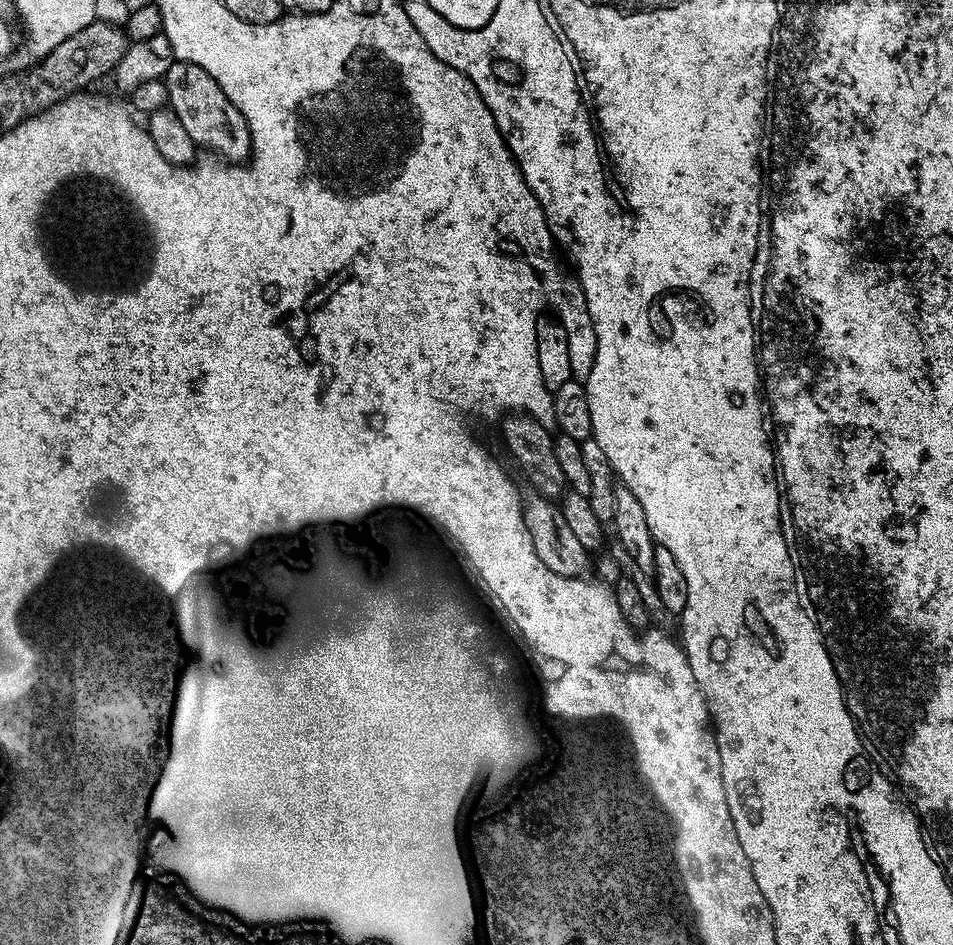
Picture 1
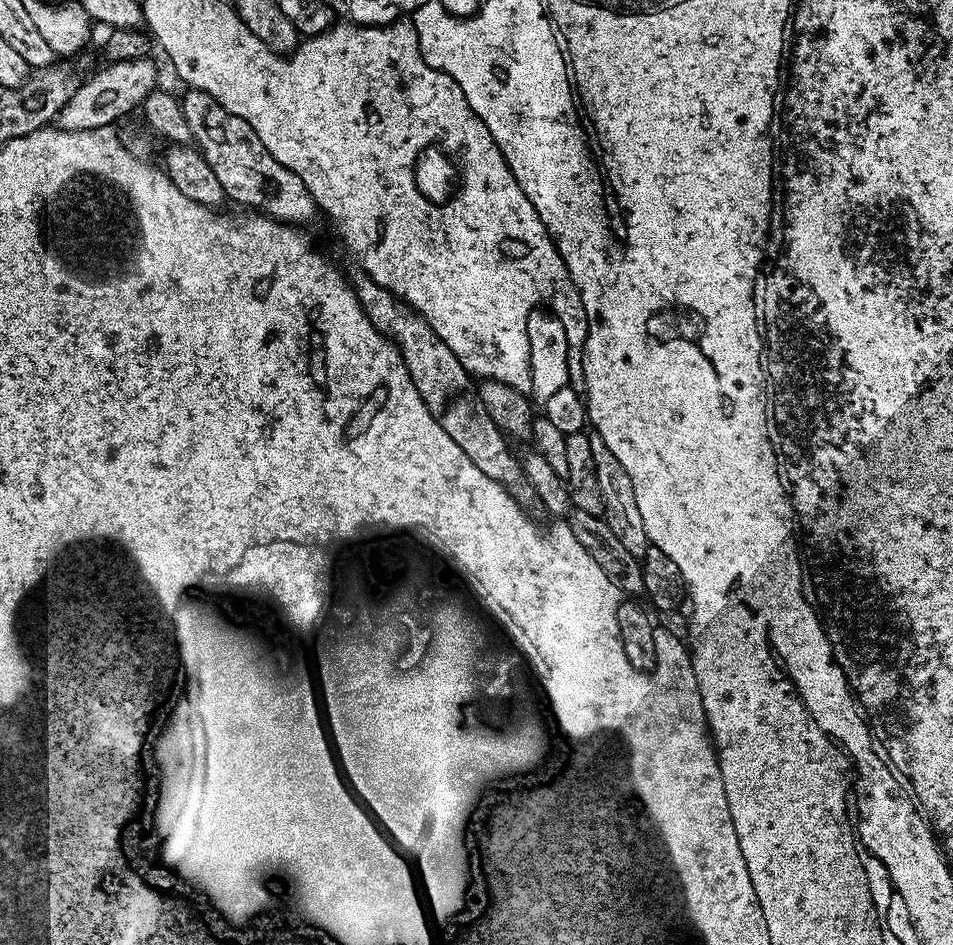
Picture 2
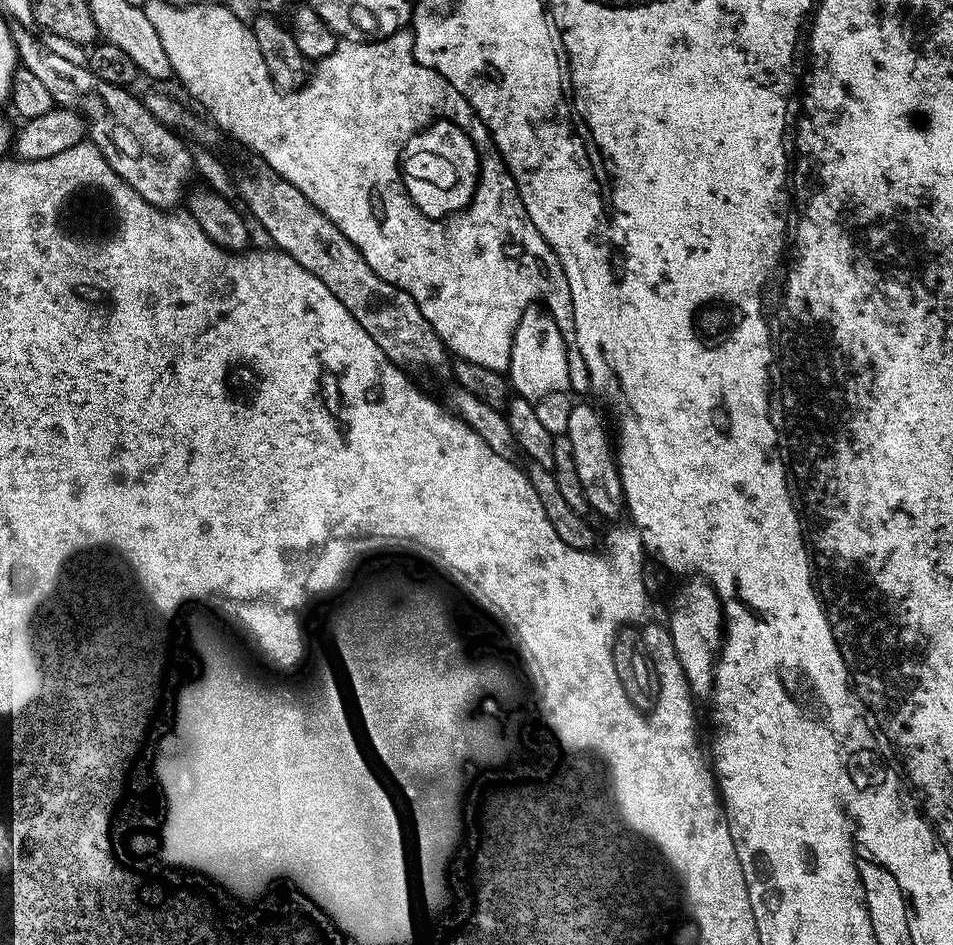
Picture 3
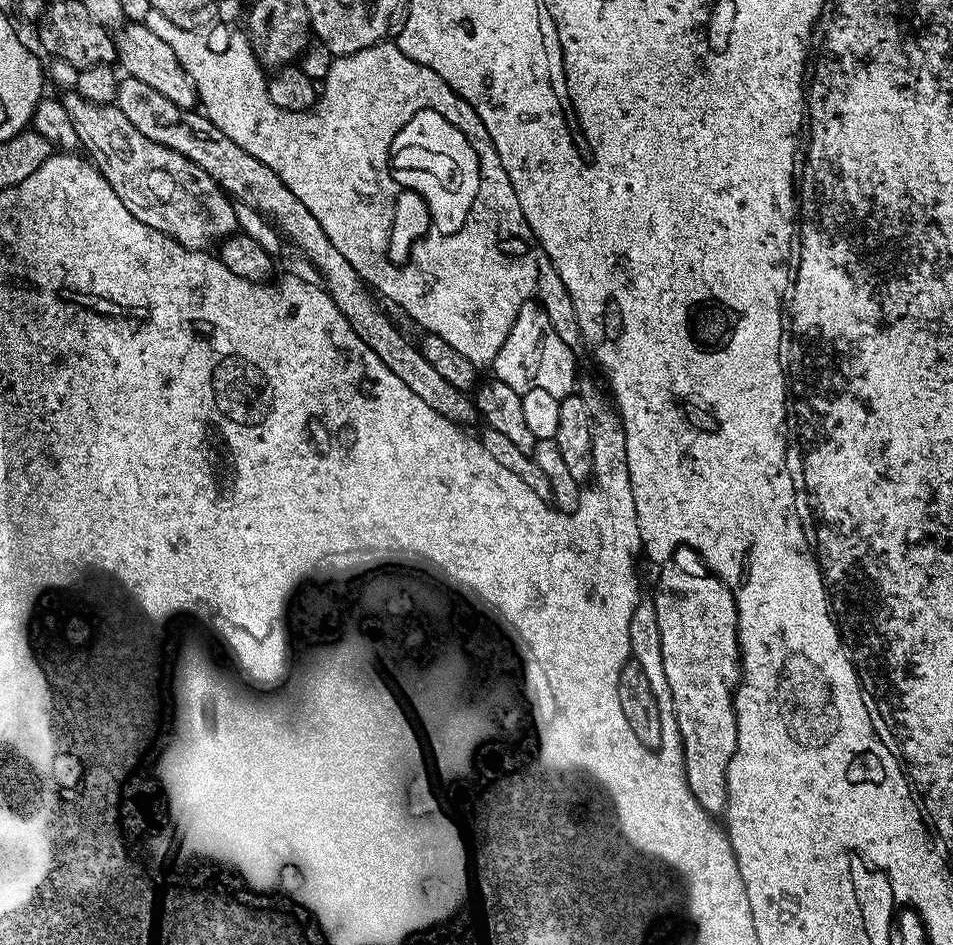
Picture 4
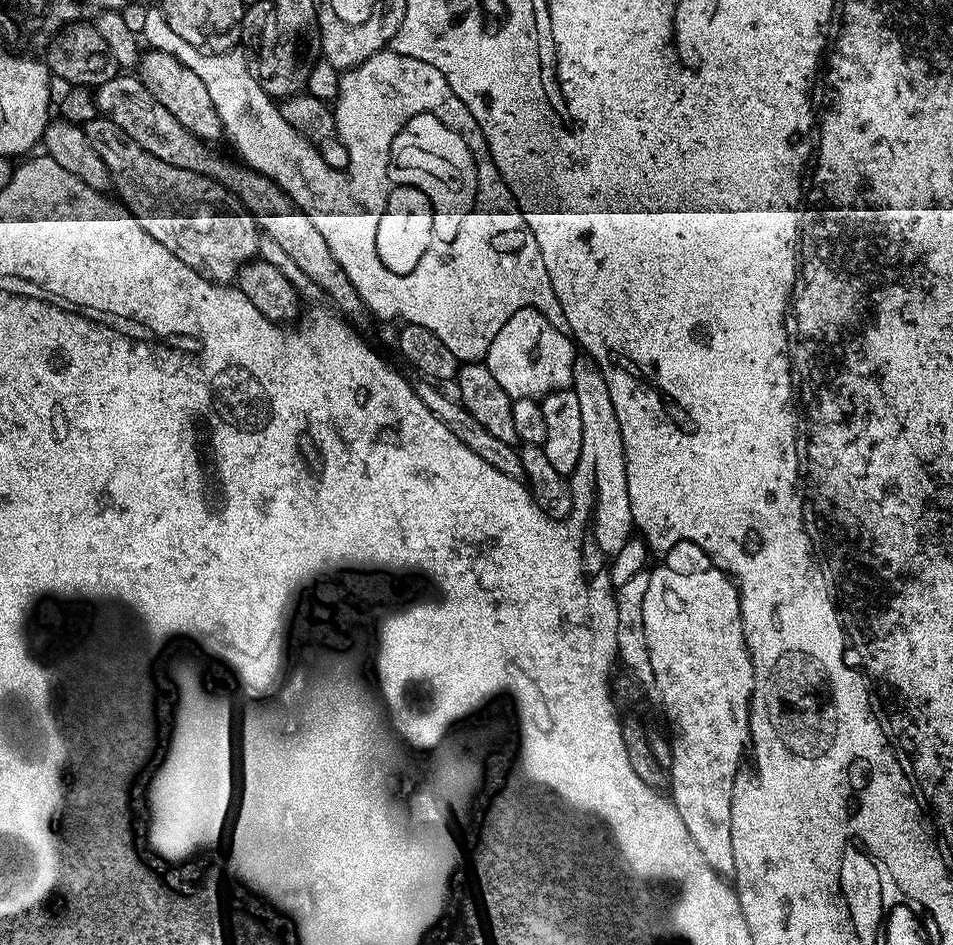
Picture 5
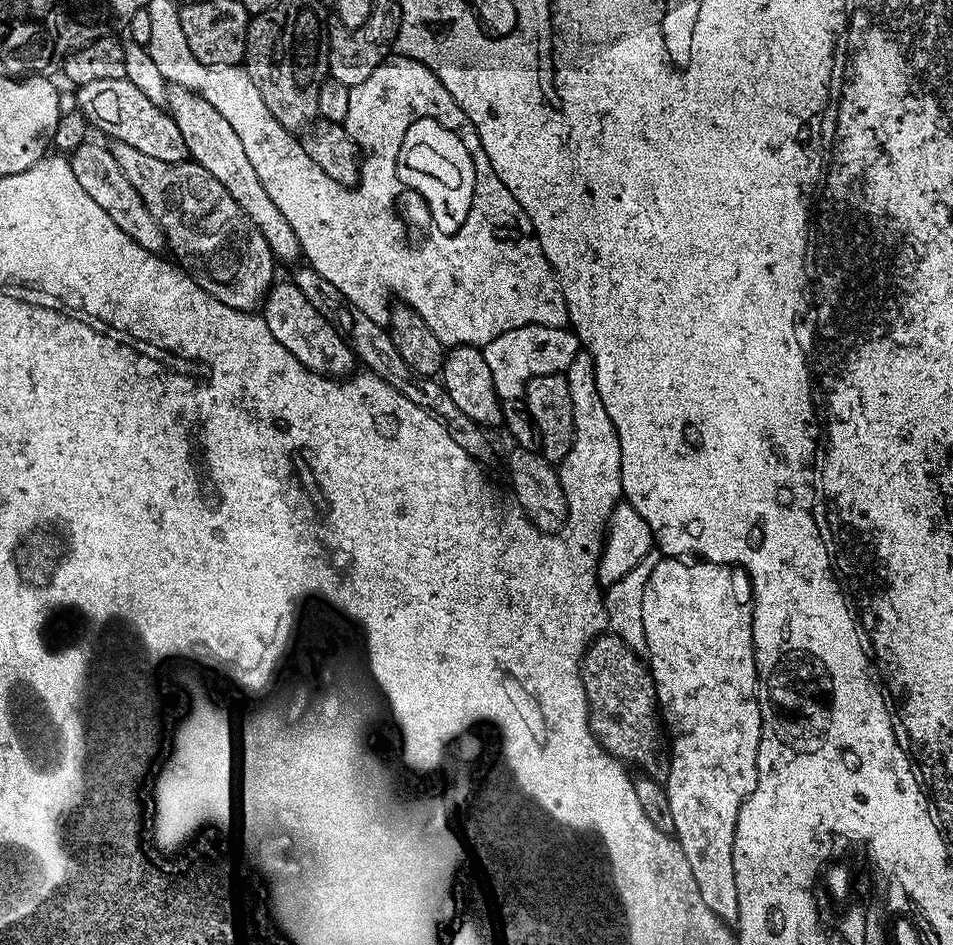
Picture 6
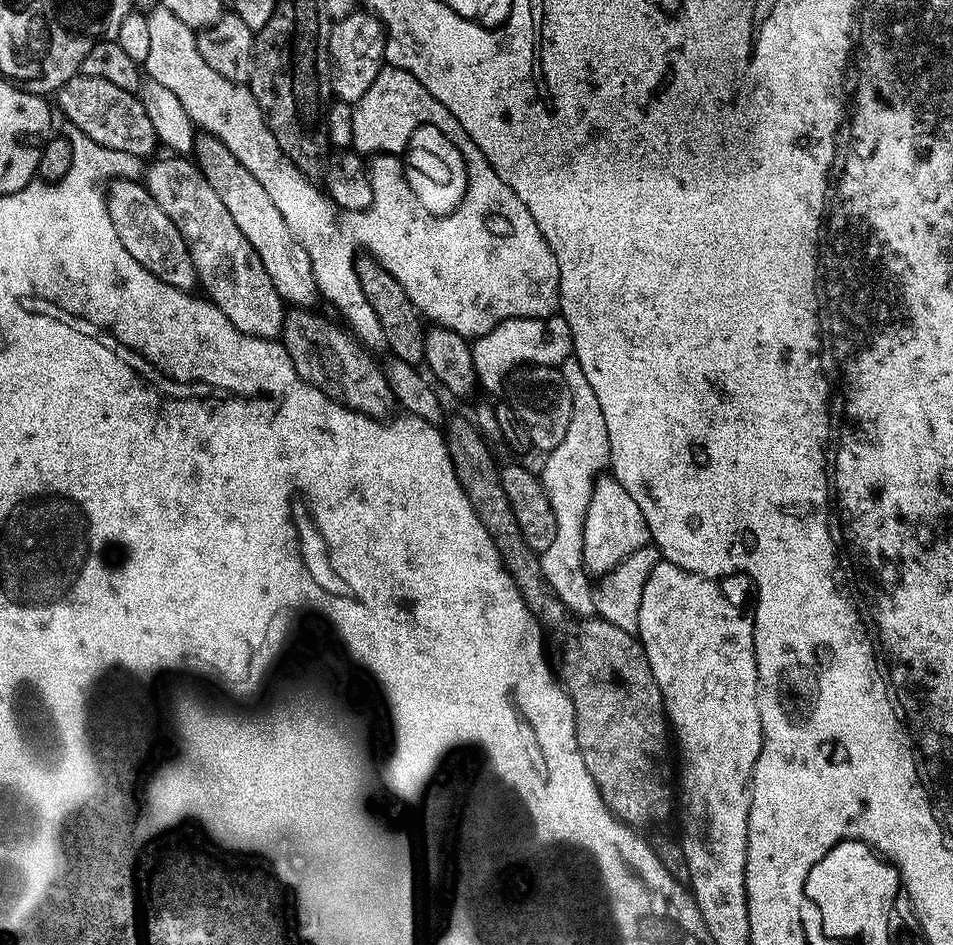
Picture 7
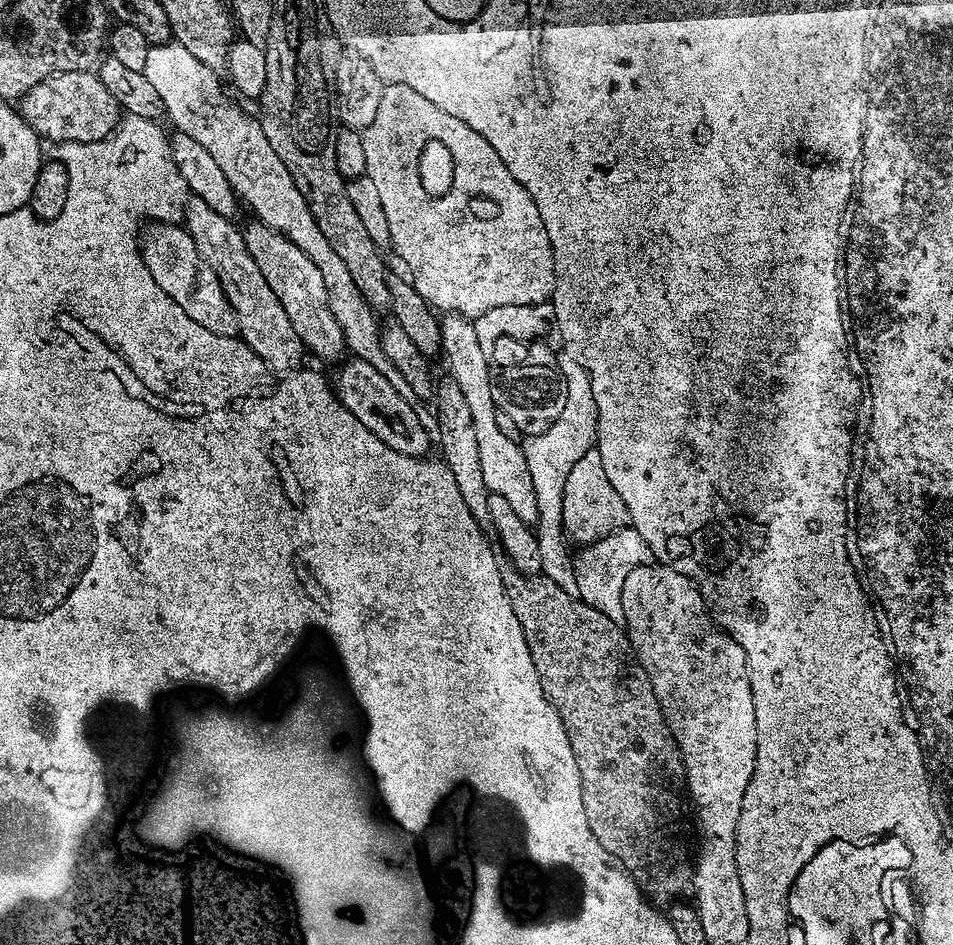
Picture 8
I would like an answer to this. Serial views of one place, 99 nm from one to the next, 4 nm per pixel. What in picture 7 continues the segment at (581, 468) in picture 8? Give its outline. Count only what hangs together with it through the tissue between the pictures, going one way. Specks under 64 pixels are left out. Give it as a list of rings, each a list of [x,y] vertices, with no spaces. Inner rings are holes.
[[[610,474],[597,476],[583,524],[583,568],[586,575],[590,578],[604,576],[618,562],[649,543],[649,527],[638,502]]]

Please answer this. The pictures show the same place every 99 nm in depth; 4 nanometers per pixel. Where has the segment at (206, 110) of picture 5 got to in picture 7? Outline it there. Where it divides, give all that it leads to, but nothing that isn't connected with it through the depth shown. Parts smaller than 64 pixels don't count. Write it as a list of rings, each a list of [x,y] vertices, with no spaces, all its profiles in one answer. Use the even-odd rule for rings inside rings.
[[[207,134],[197,135],[194,163],[206,182],[210,182],[211,188],[218,193],[218,199],[225,204],[238,230],[246,234],[246,242],[254,246],[266,274],[270,274],[274,290],[278,290],[285,305],[312,306],[318,300],[318,293],[316,269],[310,262],[310,254],[306,254],[299,235],[292,231],[282,210],[277,209],[273,198],[266,193],[260,177],[255,176],[251,168],[242,166],[242,162],[238,162],[238,158],[226,150],[222,141]]]

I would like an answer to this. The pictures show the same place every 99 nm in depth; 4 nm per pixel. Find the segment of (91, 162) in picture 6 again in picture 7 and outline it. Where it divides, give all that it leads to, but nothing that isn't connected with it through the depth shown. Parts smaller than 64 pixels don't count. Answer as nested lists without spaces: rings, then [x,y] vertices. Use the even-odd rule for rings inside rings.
[[[113,179],[107,185],[106,197],[110,222],[114,222],[114,231],[118,234],[122,246],[150,274],[154,274],[162,282],[180,288],[184,292],[192,292],[197,287],[196,267],[190,258],[190,250],[174,222],[162,211],[162,206],[154,202],[147,188],[137,179]]]

